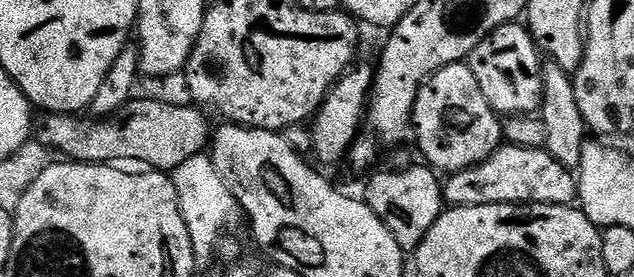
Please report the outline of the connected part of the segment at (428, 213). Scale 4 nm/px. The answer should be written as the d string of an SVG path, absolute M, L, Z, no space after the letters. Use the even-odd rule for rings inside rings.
M427 164L420 166L408 166L405 170L384 170L373 173L362 194L366 202L386 228L390 230L394 239L405 252L416 249L418 244L434 228L434 224L444 213L446 203L444 201L444 188L437 171ZM381 173L381 174L380 174Z

